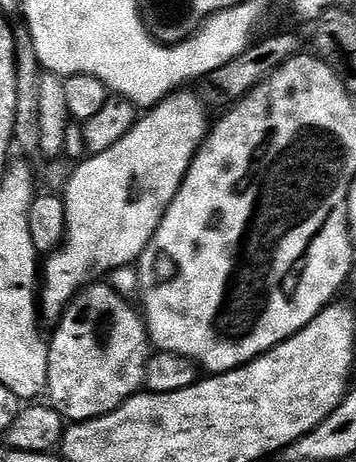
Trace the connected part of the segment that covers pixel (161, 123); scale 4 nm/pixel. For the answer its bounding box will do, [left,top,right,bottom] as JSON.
[39,90,211,322]

